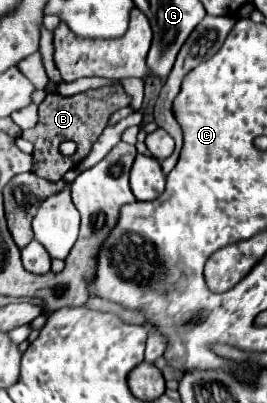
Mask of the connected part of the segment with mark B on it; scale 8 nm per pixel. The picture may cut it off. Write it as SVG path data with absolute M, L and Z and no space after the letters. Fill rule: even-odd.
M116 82L112 86L104 86L104 88L96 88L96 90L86 90L74 96L58 96L58 94L48 94L42 104L38 106L38 124L30 130L22 132L24 140L30 140L34 144L34 174L40 178L46 178L50 182L58 182L62 180L62 176L72 170L74 166L78 166L78 162L82 158L86 158L86 154L90 152L92 144L96 142L96 138L102 134L102 130L108 124L108 118L128 106L132 102L132 98L124 92L122 84ZM64 140L74 140L78 144L78 150L74 156L62 156L58 152L60 142Z

